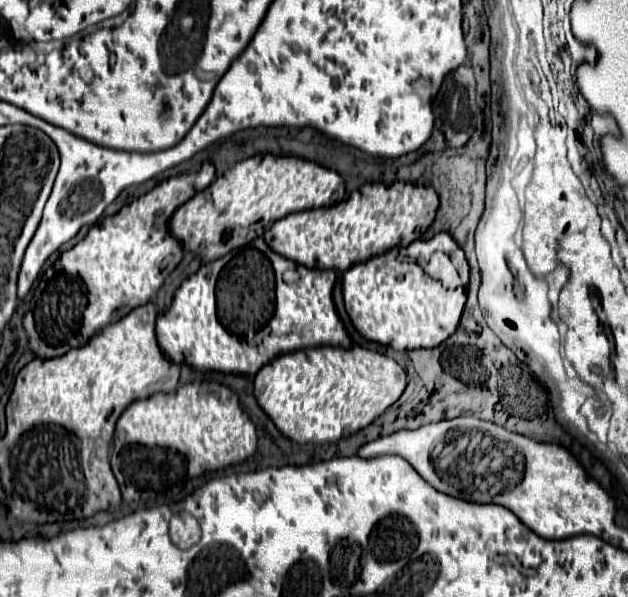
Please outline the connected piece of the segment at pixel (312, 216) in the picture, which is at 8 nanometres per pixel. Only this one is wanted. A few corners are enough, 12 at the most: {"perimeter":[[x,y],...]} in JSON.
{"perimeter":[[369,182],[265,232],[307,268],[345,272],[419,240],[439,196]]}

